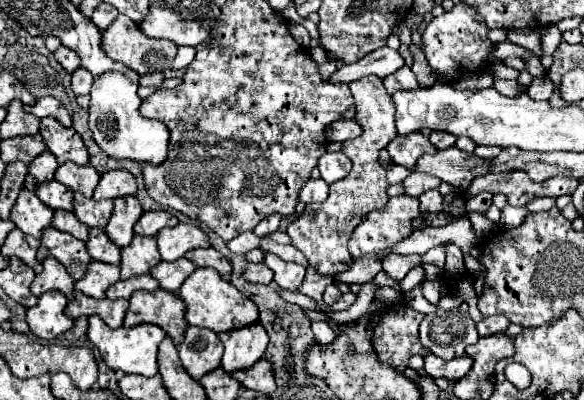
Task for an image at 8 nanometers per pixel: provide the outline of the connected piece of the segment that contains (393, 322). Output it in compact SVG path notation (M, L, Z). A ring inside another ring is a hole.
M409 306L387 308L373 334L377 358L401 370L407 368L413 354L427 354L427 350L419 344L419 324L423 318L425 314L415 312Z

